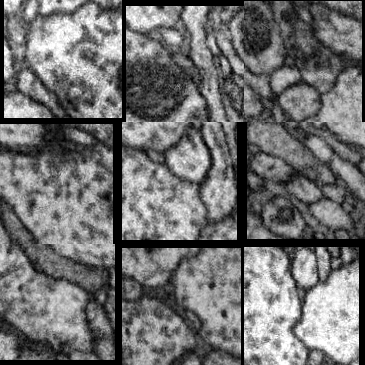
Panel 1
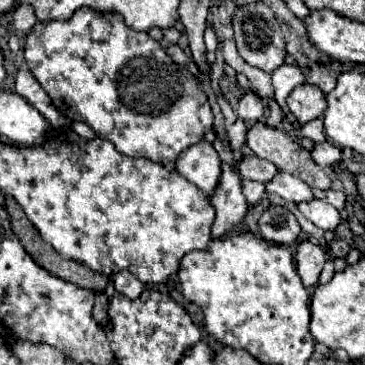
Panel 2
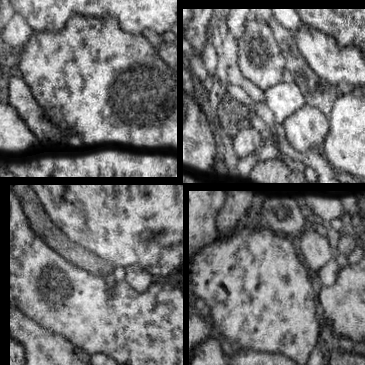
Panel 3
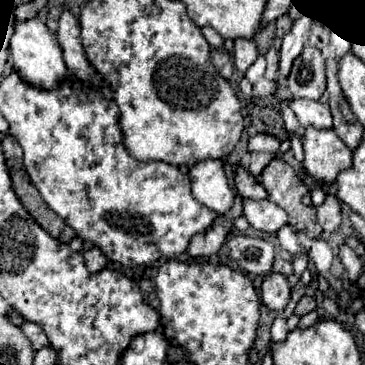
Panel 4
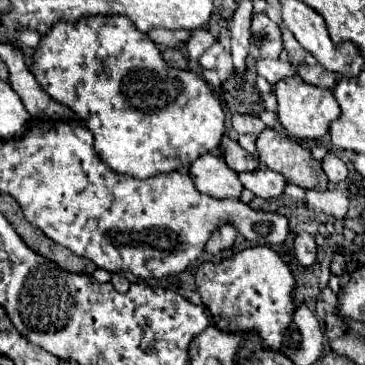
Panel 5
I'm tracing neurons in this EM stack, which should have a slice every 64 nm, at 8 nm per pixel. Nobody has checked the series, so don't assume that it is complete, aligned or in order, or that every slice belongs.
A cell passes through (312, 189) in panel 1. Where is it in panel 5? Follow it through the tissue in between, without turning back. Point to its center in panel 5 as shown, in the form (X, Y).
(265, 183)

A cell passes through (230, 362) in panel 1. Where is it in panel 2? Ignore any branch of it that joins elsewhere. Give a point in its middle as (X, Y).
(238, 364)

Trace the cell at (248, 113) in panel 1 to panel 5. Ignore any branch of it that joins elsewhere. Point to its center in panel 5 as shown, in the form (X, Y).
(244, 125)

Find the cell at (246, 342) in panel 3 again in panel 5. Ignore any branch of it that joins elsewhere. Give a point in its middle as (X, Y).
(253, 291)

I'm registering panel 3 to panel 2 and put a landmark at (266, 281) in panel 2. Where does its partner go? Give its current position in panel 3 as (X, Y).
(272, 274)

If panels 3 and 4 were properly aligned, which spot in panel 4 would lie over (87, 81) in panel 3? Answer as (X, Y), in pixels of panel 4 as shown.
(136, 48)

